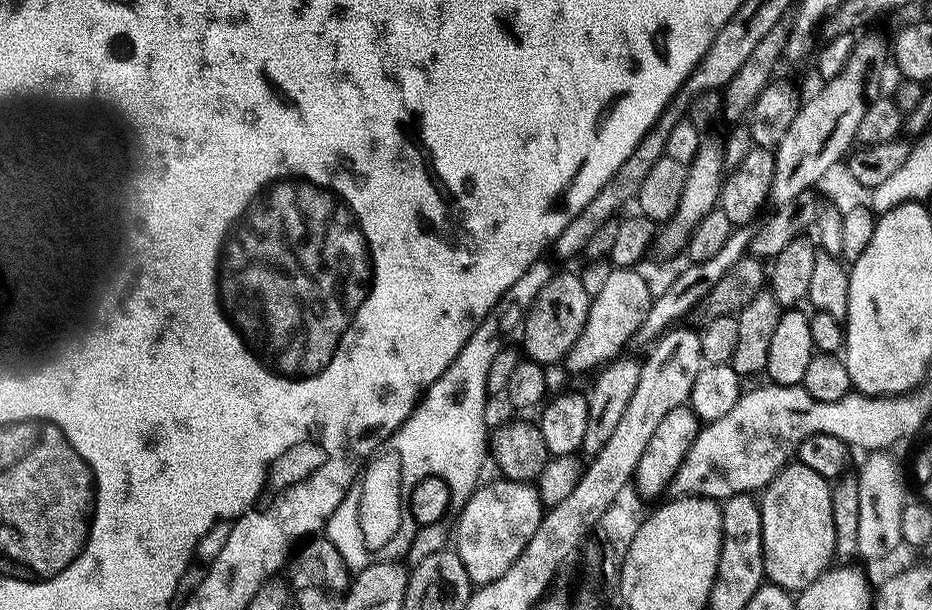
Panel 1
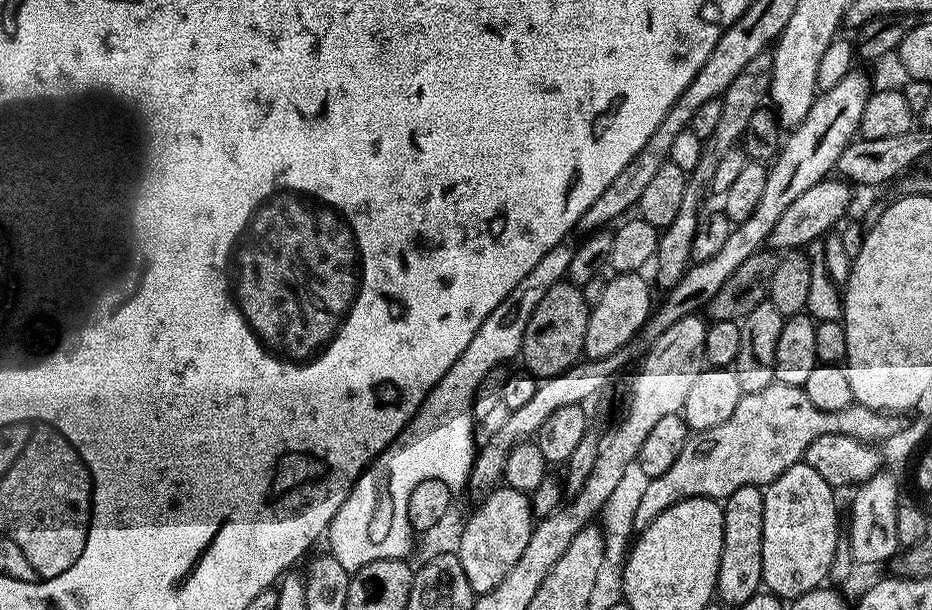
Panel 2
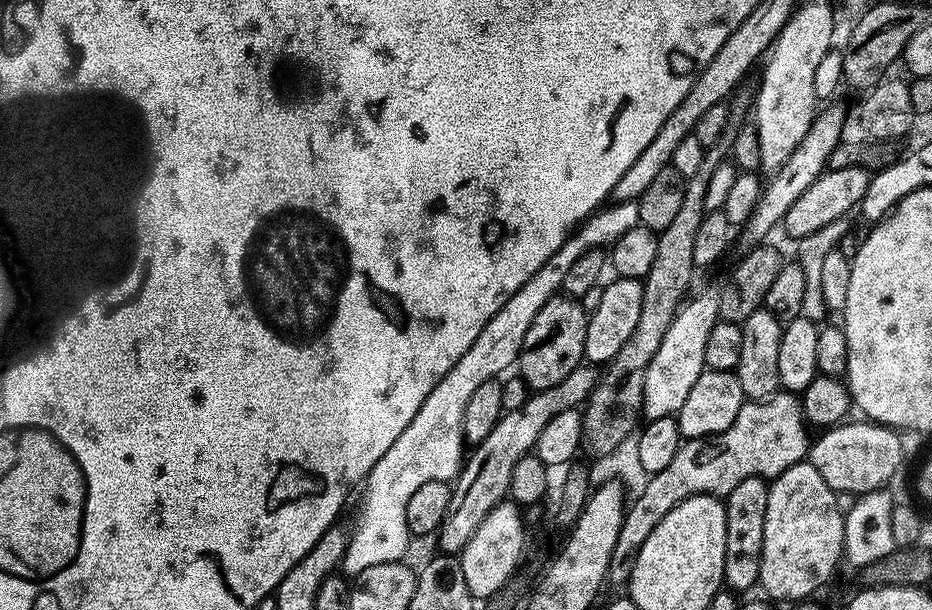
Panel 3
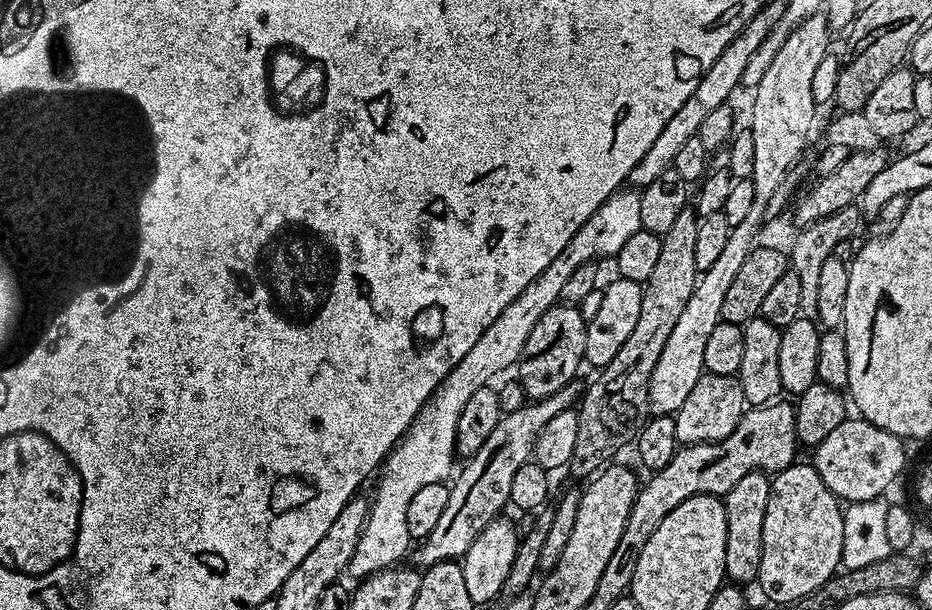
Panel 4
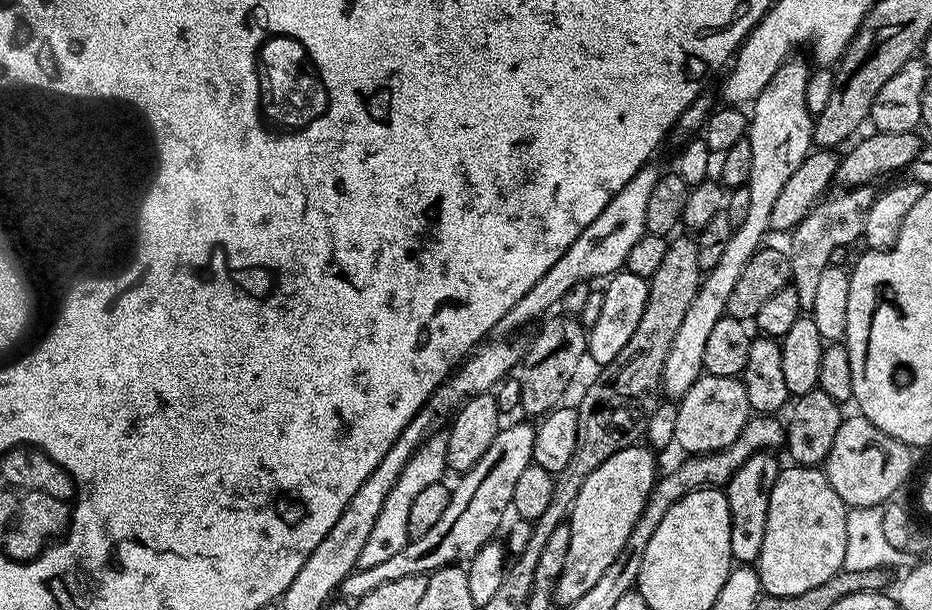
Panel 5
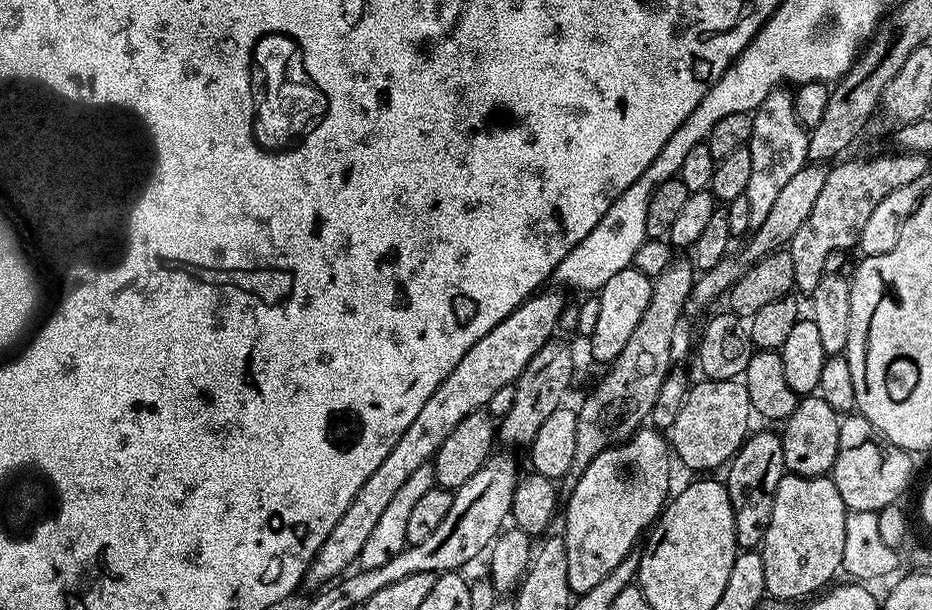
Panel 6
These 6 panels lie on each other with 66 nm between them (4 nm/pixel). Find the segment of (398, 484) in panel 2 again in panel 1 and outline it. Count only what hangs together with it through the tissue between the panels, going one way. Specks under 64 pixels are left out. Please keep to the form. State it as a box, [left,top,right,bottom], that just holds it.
[326,263,554,570]

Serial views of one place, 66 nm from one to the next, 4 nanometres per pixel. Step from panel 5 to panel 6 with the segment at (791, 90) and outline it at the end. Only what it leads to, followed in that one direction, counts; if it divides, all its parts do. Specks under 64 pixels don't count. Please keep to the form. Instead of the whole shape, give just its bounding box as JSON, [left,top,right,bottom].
[744,86,808,229]

